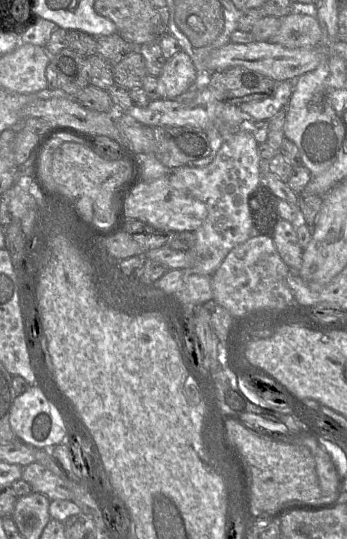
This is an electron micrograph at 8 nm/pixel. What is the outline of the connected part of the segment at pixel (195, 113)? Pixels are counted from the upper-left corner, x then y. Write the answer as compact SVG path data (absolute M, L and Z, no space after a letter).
M202 80L197 84L197 95L191 101L177 99L158 99L150 101L146 107L132 106L126 111L118 111L132 117L137 122L149 127L191 126L206 129L214 120L224 120L231 126L240 126L245 121L270 120L283 107L287 106L294 90L294 81L278 82L275 91L260 101L232 105L223 99L216 99L208 85Z

